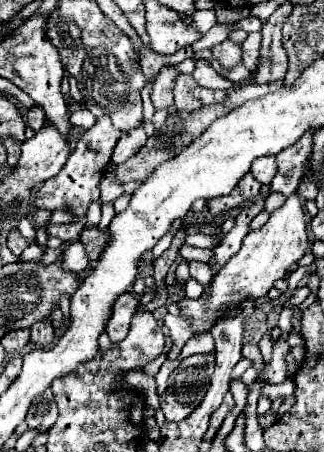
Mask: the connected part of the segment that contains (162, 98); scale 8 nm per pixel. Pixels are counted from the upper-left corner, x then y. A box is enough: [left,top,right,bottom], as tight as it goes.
[151,65,179,109]

